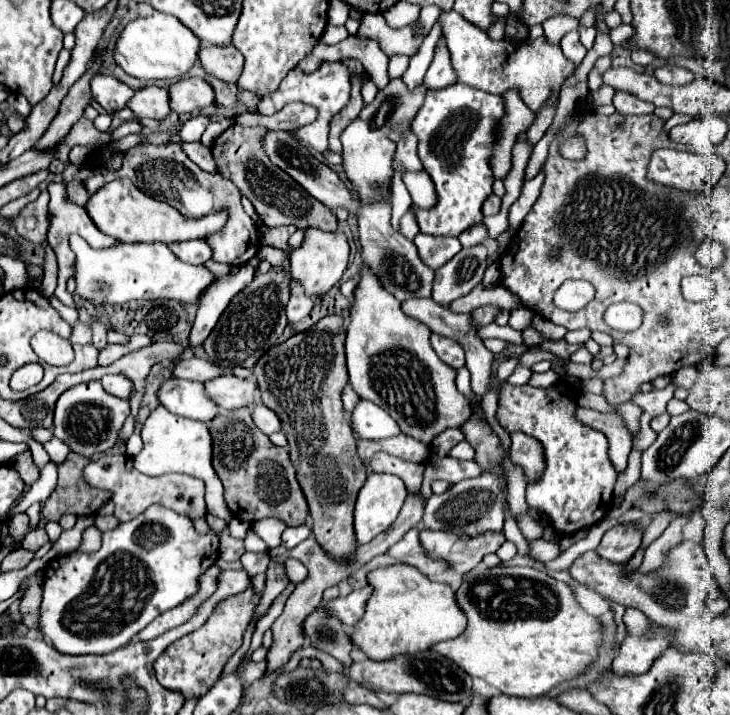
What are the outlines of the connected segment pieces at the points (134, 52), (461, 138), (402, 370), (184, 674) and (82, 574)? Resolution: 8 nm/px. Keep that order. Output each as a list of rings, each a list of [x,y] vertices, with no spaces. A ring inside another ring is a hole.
[[[155,12],[149,18],[137,18],[125,26],[117,40],[115,62],[131,76],[141,80],[163,80],[185,76],[199,54],[201,40],[175,16]]]
[[[459,82],[427,92],[425,104],[413,120],[413,132],[419,138],[419,158],[425,172],[433,178],[439,198],[429,210],[415,208],[423,234],[459,236],[467,228],[483,222],[481,204],[491,196],[491,186],[495,180],[489,158],[497,140],[497,128],[503,112],[503,96],[493,96]]]
[[[363,266],[361,280],[351,302],[345,354],[349,382],[357,396],[381,406],[407,434],[431,444],[447,428],[463,426],[471,416],[467,398],[455,388],[455,370],[441,362],[429,342],[431,330],[417,318],[401,312],[401,302],[381,288],[377,276]]]
[[[249,588],[243,594],[237,594],[225,602],[221,602],[203,628],[199,628],[199,630],[183,636],[181,640],[173,642],[171,646],[167,646],[167,650],[155,660],[157,680],[165,688],[183,692],[185,698],[203,696],[205,692],[209,692],[209,688],[217,682],[219,674],[223,672],[223,666],[227,664],[227,660],[241,646],[243,634],[249,626],[249,620],[253,616],[253,610],[259,604],[259,600],[261,600],[261,596],[255,594],[253,588]]]
[[[153,504],[149,506],[143,514],[139,514],[135,520],[131,522],[125,522],[125,524],[119,524],[117,528],[109,530],[109,532],[103,532],[103,546],[101,550],[93,552],[93,554],[83,554],[83,552],[71,552],[67,556],[61,556],[61,558],[55,558],[47,564],[45,568],[45,580],[43,580],[43,598],[41,598],[41,608],[39,608],[39,632],[45,636],[47,642],[51,642],[59,652],[63,654],[73,654],[73,656],[79,656],[79,654],[109,654],[121,646],[125,646],[135,634],[139,634],[149,622],[153,622],[159,614],[179,606],[181,602],[185,602],[187,598],[191,598],[197,590],[199,590],[199,578],[203,572],[207,572],[219,558],[219,534],[215,530],[209,530],[207,534],[199,534],[191,520],[177,514],[177,512],[171,512],[159,504]]]

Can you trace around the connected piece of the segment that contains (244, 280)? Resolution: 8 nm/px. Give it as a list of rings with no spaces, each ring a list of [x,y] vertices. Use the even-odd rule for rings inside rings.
[[[251,264],[241,266],[237,276],[223,276],[221,280],[217,280],[215,284],[211,284],[205,294],[199,300],[199,310],[197,310],[197,318],[189,336],[189,348],[195,352],[203,340],[209,336],[209,332],[213,330],[213,326],[217,324],[219,316],[223,314],[223,310],[227,308],[227,304],[231,302],[231,298],[241,292],[241,288],[245,288],[255,276],[255,270]]]

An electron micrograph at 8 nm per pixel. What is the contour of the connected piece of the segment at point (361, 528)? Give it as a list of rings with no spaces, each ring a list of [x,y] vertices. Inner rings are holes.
[[[373,474],[367,478],[363,488],[359,490],[355,502],[355,534],[359,544],[369,544],[377,534],[385,532],[393,520],[399,516],[399,510],[407,498],[407,488],[401,478],[393,474]]]

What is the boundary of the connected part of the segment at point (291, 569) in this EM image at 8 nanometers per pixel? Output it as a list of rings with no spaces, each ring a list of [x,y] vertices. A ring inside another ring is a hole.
[[[289,558],[289,560],[285,562],[285,568],[287,568],[287,576],[289,576],[289,580],[291,580],[293,584],[303,582],[303,580],[305,580],[305,576],[307,576],[307,570],[303,568],[303,564],[301,564],[299,560]]]

